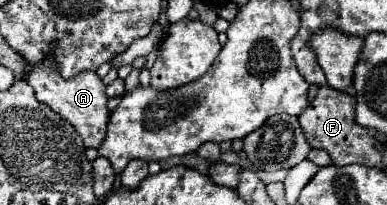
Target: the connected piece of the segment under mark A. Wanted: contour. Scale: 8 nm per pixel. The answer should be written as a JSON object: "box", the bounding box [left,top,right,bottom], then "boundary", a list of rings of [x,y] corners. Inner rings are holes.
{"box":[22,56,110,148],"boundary":[[[46,56],[38,64],[30,64],[30,68],[22,80],[34,88],[36,98],[42,104],[48,104],[62,120],[70,122],[76,128],[76,132],[82,136],[86,148],[98,148],[100,146],[100,140],[104,140],[110,110],[106,108],[108,96],[104,92],[104,84],[96,76],[96,72],[80,72],[80,74],[66,80],[58,72],[58,62],[50,56]]]}

